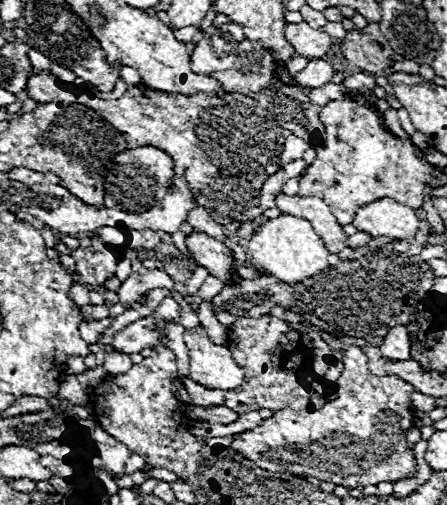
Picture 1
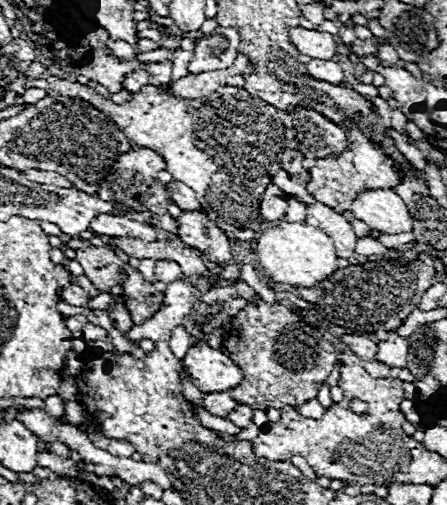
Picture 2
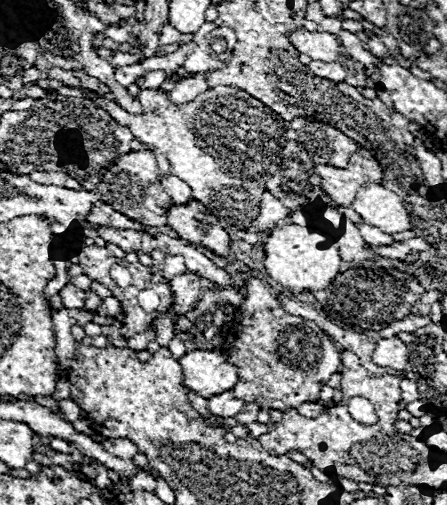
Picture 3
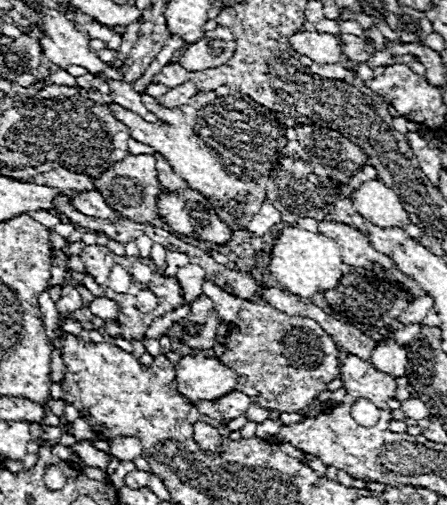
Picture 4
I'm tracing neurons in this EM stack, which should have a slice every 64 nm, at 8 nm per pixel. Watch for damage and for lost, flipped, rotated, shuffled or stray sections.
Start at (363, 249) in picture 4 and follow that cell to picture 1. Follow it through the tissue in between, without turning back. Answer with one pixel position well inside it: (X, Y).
(325, 222)

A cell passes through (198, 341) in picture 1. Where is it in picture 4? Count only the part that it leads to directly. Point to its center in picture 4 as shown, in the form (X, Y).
(198, 378)

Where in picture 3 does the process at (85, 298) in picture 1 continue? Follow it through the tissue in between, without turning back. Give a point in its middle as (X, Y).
(73, 298)

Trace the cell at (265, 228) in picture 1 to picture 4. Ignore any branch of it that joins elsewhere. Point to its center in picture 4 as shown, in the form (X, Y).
(304, 263)

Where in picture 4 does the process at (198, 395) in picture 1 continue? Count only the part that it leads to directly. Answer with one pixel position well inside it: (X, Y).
(234, 405)

